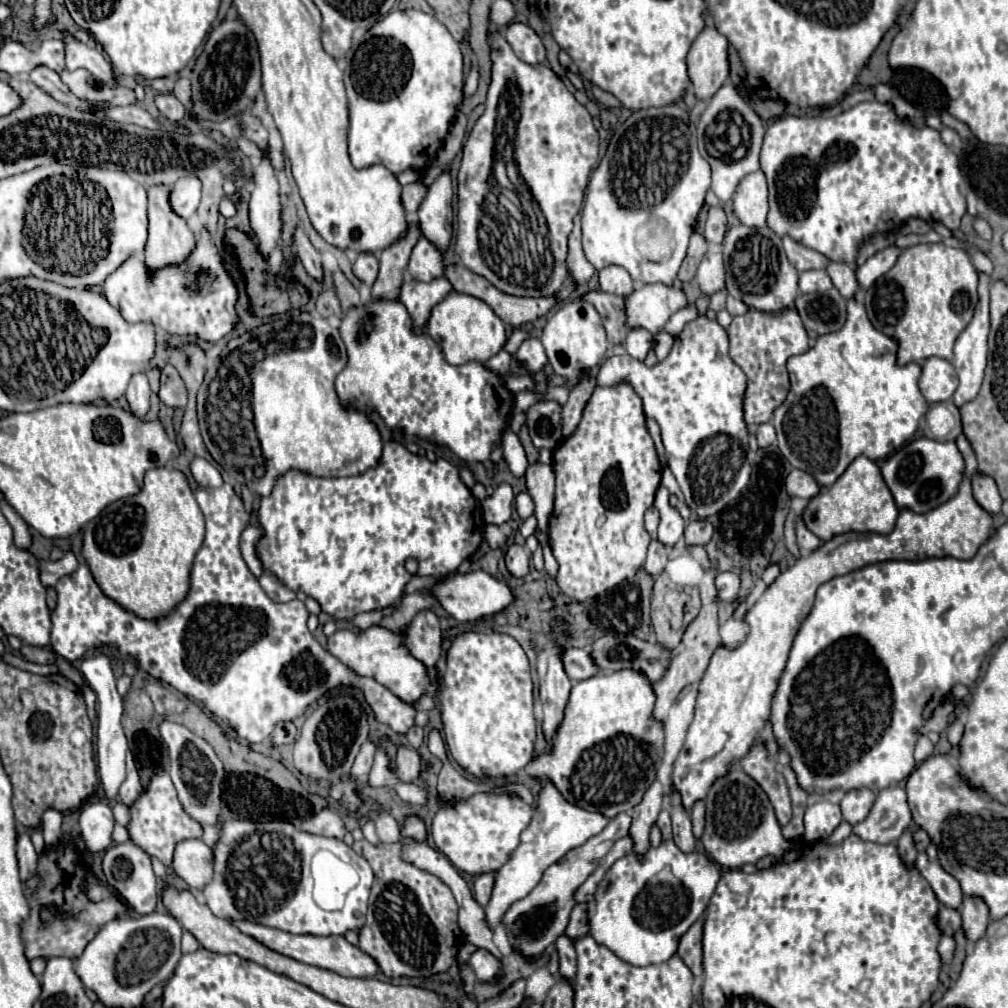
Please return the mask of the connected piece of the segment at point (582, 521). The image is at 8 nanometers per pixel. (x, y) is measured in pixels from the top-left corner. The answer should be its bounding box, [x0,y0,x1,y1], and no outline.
[550,383,662,601]

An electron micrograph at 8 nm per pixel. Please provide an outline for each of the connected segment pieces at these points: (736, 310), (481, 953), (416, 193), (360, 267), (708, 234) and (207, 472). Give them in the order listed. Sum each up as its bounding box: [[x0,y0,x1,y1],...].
[[726,295,748,317],[470,949,500,983],[402,183,426,217],[354,253,378,285],[704,207,728,245],[190,457,222,489]]

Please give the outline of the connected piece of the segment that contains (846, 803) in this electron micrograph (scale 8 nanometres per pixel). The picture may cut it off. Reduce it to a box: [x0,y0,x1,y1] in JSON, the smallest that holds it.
[840,789,876,825]

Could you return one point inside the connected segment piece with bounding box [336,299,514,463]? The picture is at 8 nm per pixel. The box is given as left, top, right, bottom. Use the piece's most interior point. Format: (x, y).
(402, 375)

